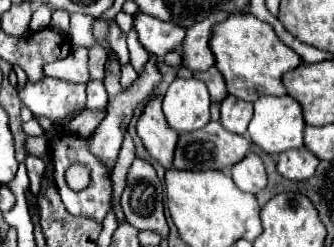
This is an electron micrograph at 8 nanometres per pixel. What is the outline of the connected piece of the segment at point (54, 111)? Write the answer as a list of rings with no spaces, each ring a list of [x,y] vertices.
[[[43,78],[37,84],[17,86],[21,102],[35,114],[53,122],[65,118],[73,110],[85,108],[85,84],[65,84],[63,80]]]

